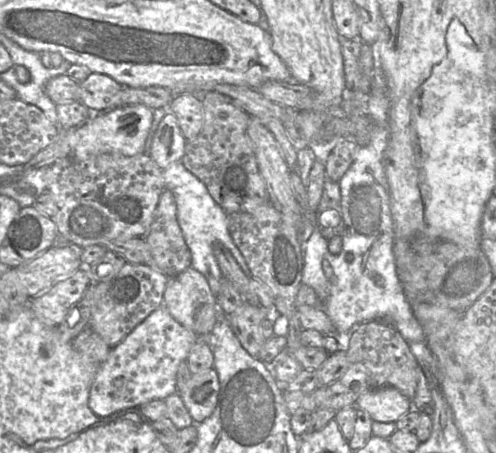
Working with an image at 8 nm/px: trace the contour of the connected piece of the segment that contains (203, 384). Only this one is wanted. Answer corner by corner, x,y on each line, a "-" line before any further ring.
213,368
191,374
190,378
178,393
193,419
193,423
201,423
214,411
220,384
218,374

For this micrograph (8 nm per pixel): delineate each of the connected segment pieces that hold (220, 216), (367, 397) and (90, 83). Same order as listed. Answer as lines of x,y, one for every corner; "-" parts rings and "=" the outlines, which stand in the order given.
182,161
173,163
163,170
163,178
165,189
169,189
175,197
178,224
191,253
191,268
205,276
212,294
215,297
218,295
222,279
221,270
213,253
215,243
227,248
243,273
248,277
251,276
243,255
228,231
227,214
212,198
205,184
190,172
=
392,386
362,393
356,401
357,409
365,411
372,421
396,423
413,408
412,400
=
93,72
79,84
81,102
92,113
121,107
121,91
124,87
112,77

